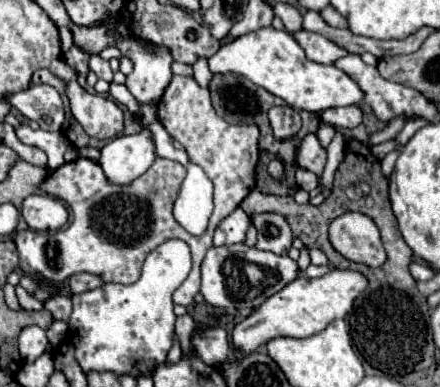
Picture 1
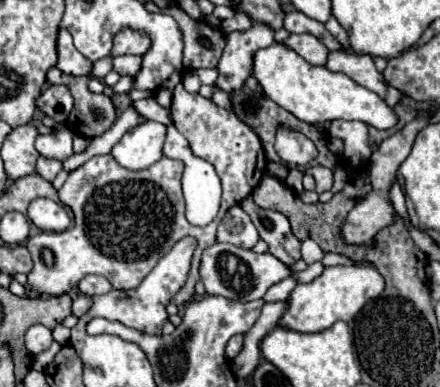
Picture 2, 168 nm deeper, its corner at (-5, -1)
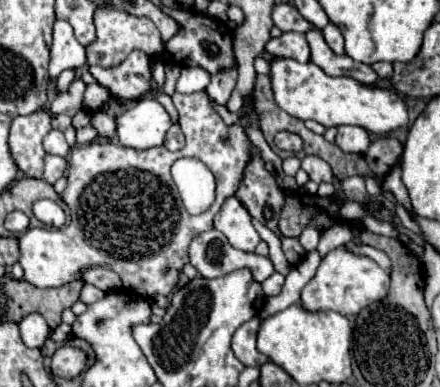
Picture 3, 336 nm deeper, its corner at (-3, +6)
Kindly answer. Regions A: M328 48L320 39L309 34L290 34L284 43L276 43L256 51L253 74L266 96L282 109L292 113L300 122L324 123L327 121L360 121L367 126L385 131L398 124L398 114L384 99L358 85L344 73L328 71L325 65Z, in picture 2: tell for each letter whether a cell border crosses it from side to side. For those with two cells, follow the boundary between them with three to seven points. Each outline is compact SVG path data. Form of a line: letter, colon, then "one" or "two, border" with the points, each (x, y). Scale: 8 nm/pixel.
A: two, border (283, 44), (312, 65), (322, 66)

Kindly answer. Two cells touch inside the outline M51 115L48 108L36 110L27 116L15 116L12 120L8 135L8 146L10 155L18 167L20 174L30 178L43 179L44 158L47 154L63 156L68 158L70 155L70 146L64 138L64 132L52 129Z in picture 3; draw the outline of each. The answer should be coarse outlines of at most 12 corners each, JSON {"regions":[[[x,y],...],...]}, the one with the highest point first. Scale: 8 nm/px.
{"regions":[[[48,108],[13,117],[8,146],[22,176],[43,179]],[[50,129],[43,138],[47,154],[68,158],[64,132]]]}

